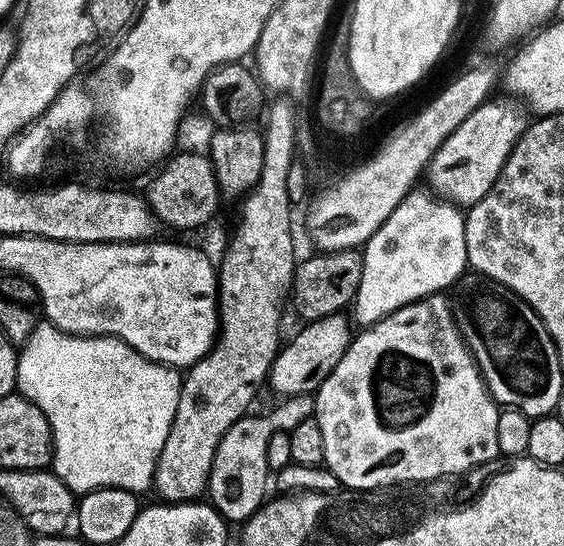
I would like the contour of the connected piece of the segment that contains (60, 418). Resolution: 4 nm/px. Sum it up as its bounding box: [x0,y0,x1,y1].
[17,323,181,495]

